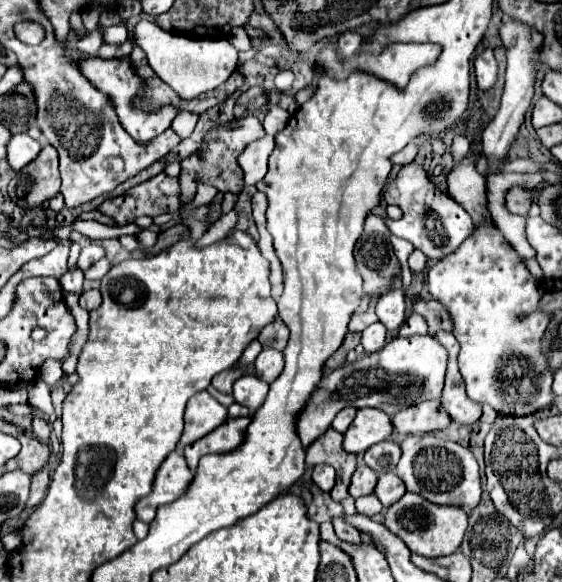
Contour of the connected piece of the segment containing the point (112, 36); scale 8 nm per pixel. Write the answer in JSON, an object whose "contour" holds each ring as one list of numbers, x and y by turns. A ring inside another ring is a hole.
{"contour":[[117,24,104,29,105,44,123,44,128,39,128,30,124,24]]}

